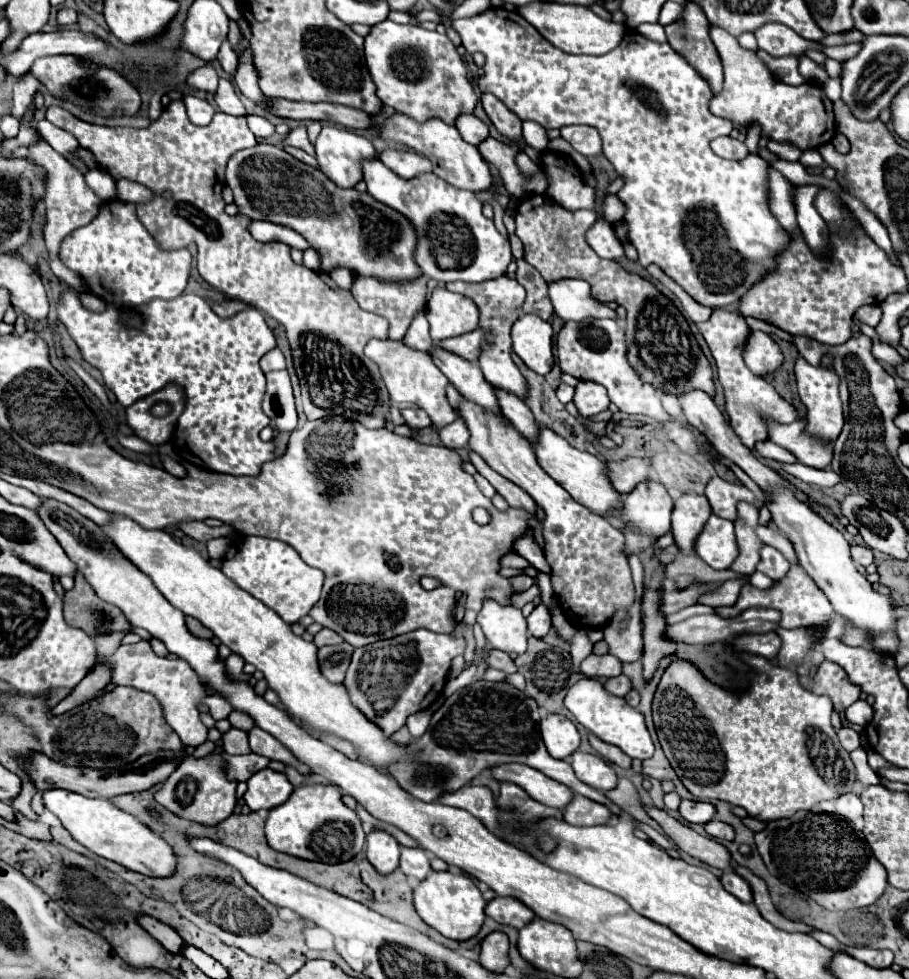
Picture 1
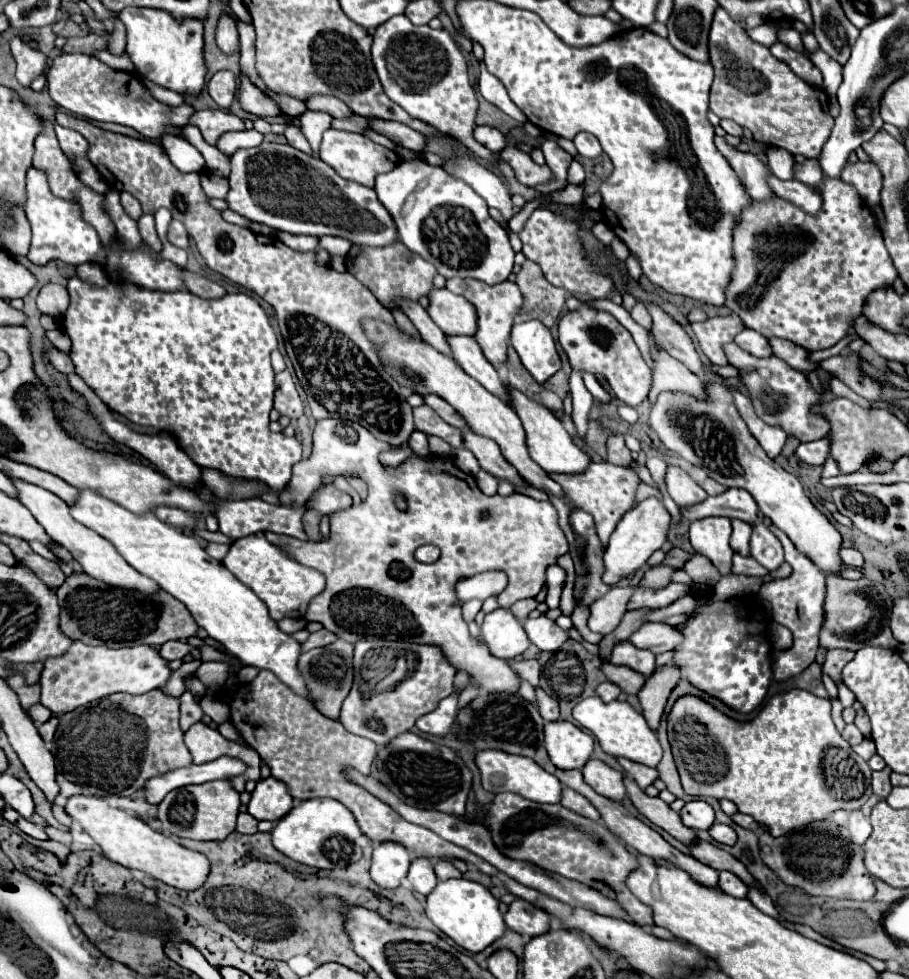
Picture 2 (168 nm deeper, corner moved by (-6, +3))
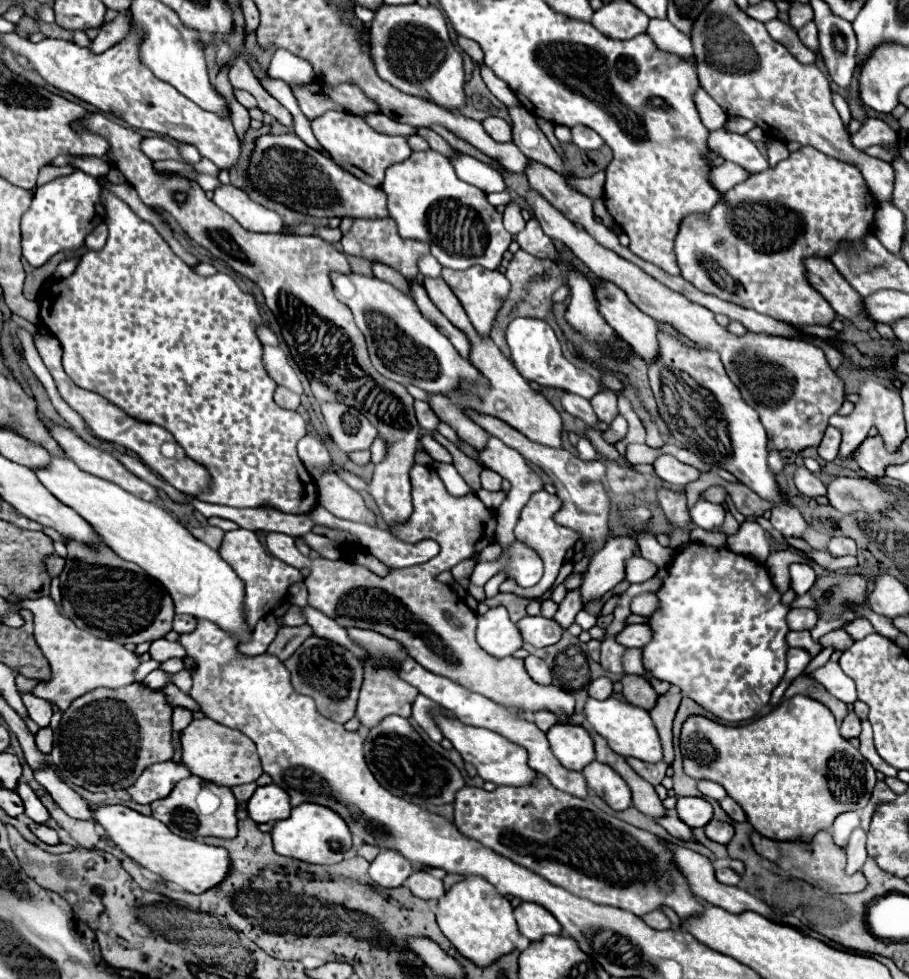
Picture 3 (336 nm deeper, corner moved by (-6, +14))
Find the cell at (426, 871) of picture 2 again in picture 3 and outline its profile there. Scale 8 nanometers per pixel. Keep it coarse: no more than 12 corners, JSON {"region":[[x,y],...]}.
{"region":[[414,871],[408,889],[418,899],[440,899],[444,885],[428,871]]}

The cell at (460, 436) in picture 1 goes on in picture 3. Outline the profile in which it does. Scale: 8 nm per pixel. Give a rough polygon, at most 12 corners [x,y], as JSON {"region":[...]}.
{"region":[[414,401],[418,425],[434,431],[440,419],[426,401]]}

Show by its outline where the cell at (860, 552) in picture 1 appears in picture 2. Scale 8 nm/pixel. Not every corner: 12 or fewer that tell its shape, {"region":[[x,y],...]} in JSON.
{"region":[[842,548],[844,564],[864,566],[864,556],[856,548]]}

